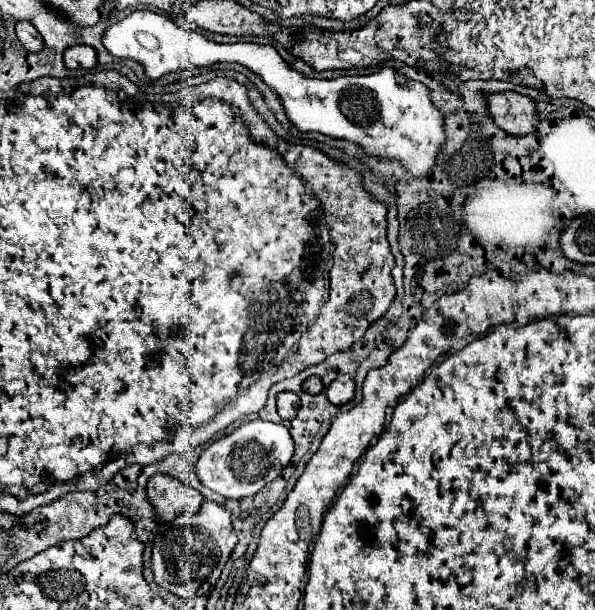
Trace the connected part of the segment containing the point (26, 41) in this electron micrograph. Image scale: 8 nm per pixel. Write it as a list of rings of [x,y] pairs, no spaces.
[[[30,22],[16,24],[16,36],[28,52],[40,52],[44,48],[44,38],[38,34],[38,30]]]

